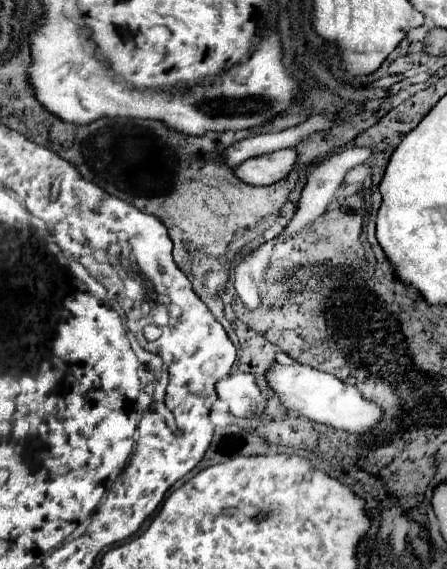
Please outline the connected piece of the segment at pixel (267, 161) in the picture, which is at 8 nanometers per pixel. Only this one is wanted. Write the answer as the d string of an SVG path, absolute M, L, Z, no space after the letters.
M288 148L288 150L278 150L272 154L250 158L240 166L236 166L236 174L246 184L266 186L286 178L296 166L296 162L298 162L298 152L294 148Z

